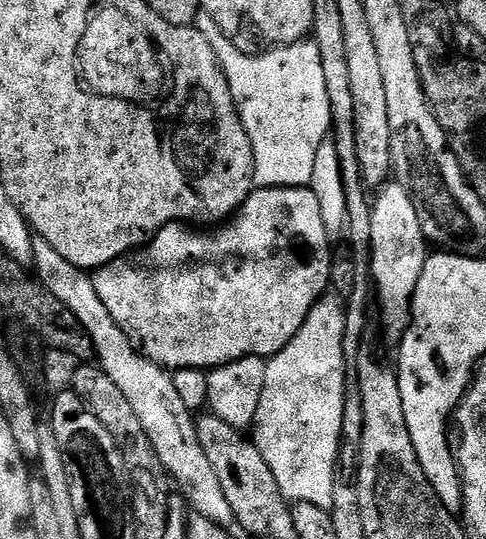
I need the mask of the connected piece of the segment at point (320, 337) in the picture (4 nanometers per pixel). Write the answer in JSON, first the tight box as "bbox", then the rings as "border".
{"bbox":[252,295,348,509],"border":[[[324,295],[311,307],[308,319],[296,331],[296,335],[275,357],[266,361],[264,395],[260,395],[260,407],[256,407],[256,419],[252,426],[254,446],[264,455],[264,463],[272,467],[280,491],[291,503],[316,503],[321,509],[333,509],[332,491],[334,473],[338,469],[338,451],[342,447],[342,424],[346,402],[348,362],[344,355],[344,327],[346,311],[343,298]]]}

